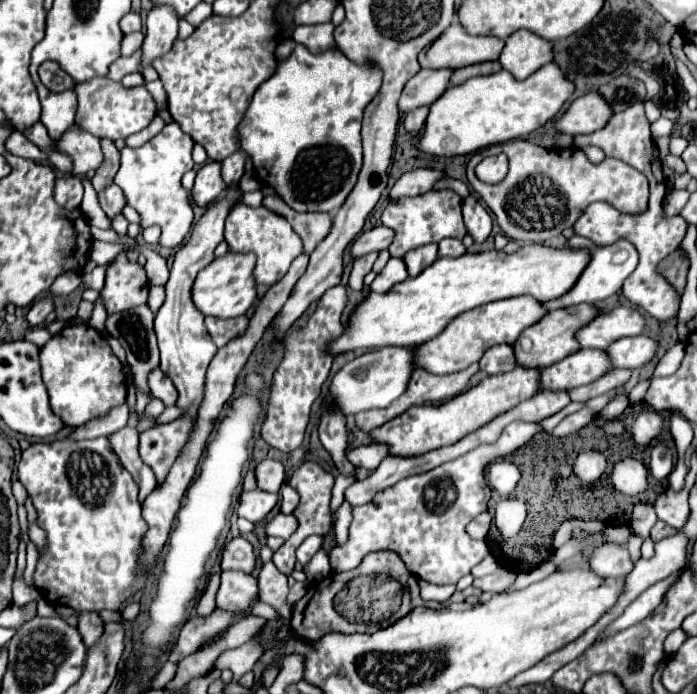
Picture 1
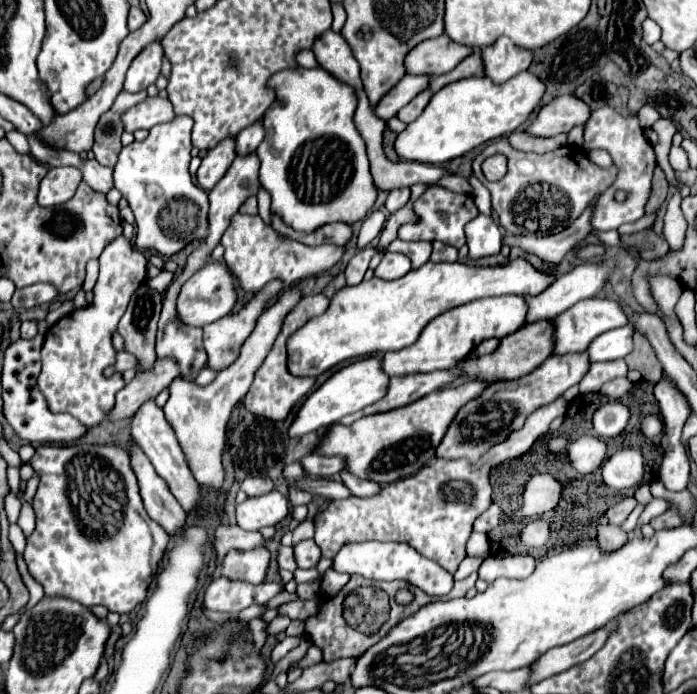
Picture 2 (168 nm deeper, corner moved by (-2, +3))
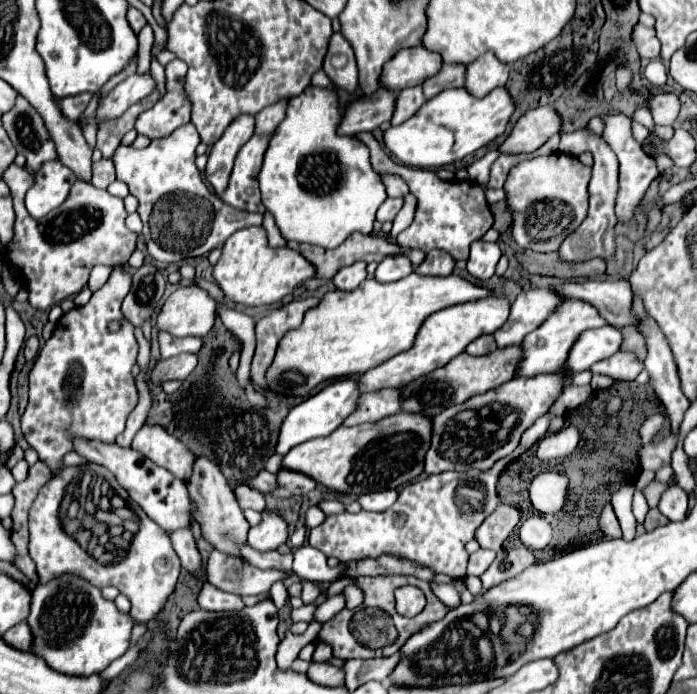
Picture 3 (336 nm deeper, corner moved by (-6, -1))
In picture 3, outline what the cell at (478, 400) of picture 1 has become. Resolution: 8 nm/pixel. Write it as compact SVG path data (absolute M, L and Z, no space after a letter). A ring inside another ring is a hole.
M398 412L396 416L386 416L372 424L358 424L358 426L340 426L332 434L308 440L304 444L298 444L292 448L284 458L284 468L288 470L300 470L304 474L312 474L320 484L340 492L348 494L350 498L368 494L368 492L380 492L380 490L396 490L414 478L418 478L424 472L424 458L430 448L432 440L432 416L426 414L412 414L412 412Z

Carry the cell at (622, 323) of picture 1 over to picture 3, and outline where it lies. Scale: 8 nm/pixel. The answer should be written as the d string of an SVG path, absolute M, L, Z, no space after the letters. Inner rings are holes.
M568 300L568 304L564 304L564 308L560 308L560 312L552 314L540 328L536 328L534 332L530 332L524 342L524 360L520 362L518 374L520 376L536 376L542 372L556 372L558 368L562 368L568 360L568 354L572 350L572 346L576 344L578 336L590 328L602 328L606 326L606 320L600 316L600 312L584 302L584 300Z

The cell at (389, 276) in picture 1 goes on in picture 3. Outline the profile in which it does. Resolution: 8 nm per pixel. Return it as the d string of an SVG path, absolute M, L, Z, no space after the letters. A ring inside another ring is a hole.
M390 256L376 268L378 282L396 282L412 272L412 264L406 256Z

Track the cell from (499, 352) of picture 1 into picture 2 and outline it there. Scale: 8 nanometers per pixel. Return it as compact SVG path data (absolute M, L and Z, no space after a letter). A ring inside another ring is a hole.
M488 338L488 340L484 340L484 342L480 342L474 350L472 350L472 356L482 356L482 354L490 354L490 352L494 352L496 348L498 348L498 338Z

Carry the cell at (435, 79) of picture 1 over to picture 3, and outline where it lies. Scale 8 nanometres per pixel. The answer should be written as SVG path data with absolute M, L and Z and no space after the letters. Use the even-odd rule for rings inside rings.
M382 88L376 96L360 96L356 98L344 112L344 122L338 128L338 134L356 136L360 132L372 132L380 128L380 124L388 122L396 108L398 92Z

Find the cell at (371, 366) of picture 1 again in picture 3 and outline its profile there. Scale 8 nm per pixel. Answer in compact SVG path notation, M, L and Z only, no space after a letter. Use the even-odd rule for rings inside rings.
M344 378L344 380L336 380L328 386L324 386L318 394L310 396L308 400L304 400L302 404L298 404L290 410L290 414L286 416L286 420L280 428L280 440L278 440L276 452L288 454L290 448L294 448L294 446L298 446L306 440L328 436L332 430L336 430L358 408L360 396L362 396L362 392L360 392L360 384L358 384L356 378Z

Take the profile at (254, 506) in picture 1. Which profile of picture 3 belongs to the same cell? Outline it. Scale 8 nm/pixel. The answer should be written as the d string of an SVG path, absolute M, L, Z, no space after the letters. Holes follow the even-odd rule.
M264 510L260 524L248 532L248 544L256 550L276 550L288 538L288 524L278 510Z

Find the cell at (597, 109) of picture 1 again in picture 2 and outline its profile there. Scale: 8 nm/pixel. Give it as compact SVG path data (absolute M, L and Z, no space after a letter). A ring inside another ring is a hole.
M558 96L540 108L532 124L524 130L530 136L550 138L560 132L570 132L574 126L584 124L590 118L590 108L576 96Z

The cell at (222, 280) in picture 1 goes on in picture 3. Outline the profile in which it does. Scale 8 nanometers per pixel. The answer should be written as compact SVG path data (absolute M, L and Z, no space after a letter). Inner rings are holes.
M198 284L178 286L158 314L158 328L170 334L206 336L216 320L216 300Z

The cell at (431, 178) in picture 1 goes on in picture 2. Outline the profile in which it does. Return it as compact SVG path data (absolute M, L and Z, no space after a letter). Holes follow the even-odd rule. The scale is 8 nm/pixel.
M396 188L396 190L392 190L388 194L384 206L386 206L388 212L396 212L396 210L400 210L408 202L408 198L410 198L410 190L408 188Z

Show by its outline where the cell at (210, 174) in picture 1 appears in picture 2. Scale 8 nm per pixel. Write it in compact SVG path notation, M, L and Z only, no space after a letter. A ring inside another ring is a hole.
M230 136L224 138L224 142L220 142L218 148L208 150L206 156L202 158L202 164L196 174L198 186L204 188L206 192L212 190L218 184L218 180L226 174L234 158L236 158L236 136Z

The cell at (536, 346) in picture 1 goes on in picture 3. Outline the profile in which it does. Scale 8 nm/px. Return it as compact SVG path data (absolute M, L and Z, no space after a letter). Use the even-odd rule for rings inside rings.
M520 344L498 348L498 350L490 352L488 356L470 356L464 352L464 354L456 356L454 360L450 360L444 368L438 368L438 370L430 372L428 376L422 376L420 380L406 384L404 386L404 410L436 416L444 408L466 402L468 398L472 398L476 394L484 394L484 392L498 388L500 384L512 380L516 376L516 370L518 370L522 358L524 358L524 350Z

